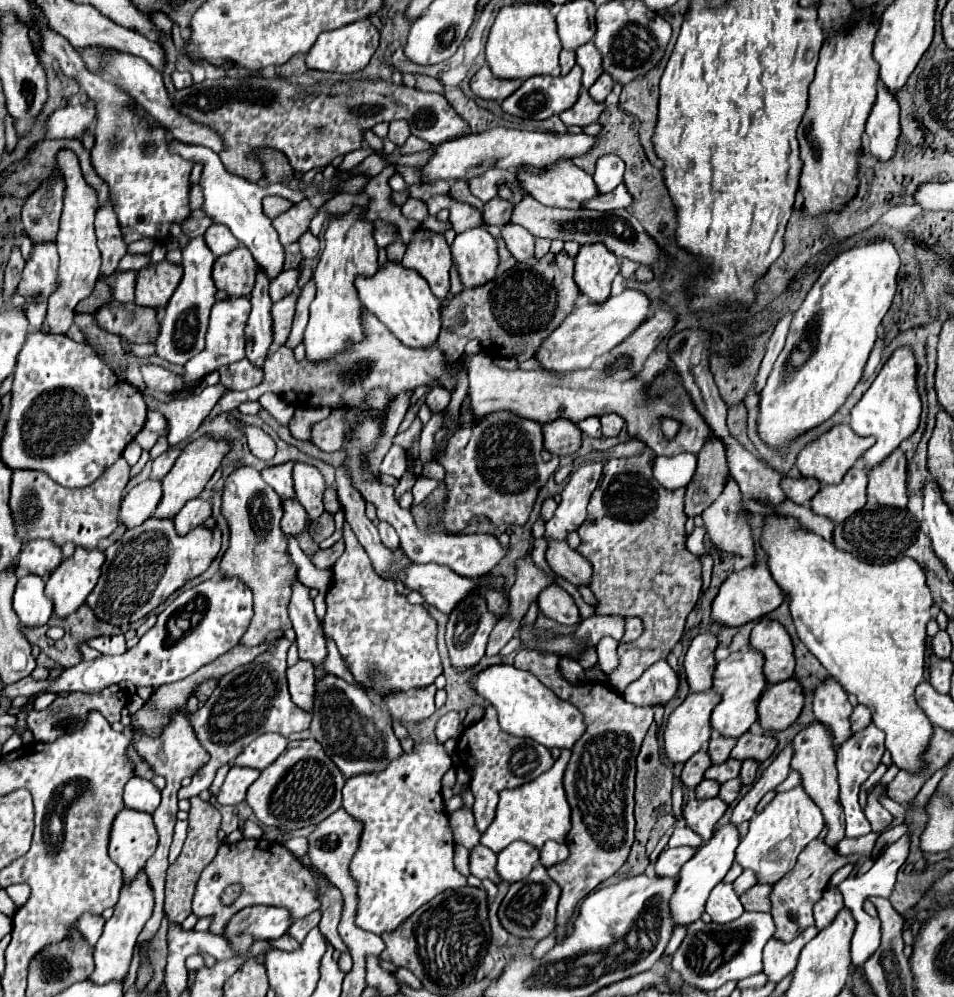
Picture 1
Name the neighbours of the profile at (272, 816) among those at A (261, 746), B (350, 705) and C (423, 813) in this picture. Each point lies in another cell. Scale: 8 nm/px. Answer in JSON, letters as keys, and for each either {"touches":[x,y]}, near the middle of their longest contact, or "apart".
{"A":{"touches":[277,757]},"B":{"touches":[329,756]},"C":{"touches":[342,793]}}

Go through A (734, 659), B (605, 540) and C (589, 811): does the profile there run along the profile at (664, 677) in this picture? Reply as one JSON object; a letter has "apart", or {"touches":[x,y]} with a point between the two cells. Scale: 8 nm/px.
{"A":"apart","B":{"touches":[642,673]},"C":{"touches":[633,703]}}

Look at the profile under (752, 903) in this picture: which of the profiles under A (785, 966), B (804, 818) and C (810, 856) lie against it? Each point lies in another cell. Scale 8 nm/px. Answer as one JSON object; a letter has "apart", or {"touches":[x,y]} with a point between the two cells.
{"A":"apart","B":{"touches":[764,884]},"C":{"touches":[769,898]}}

